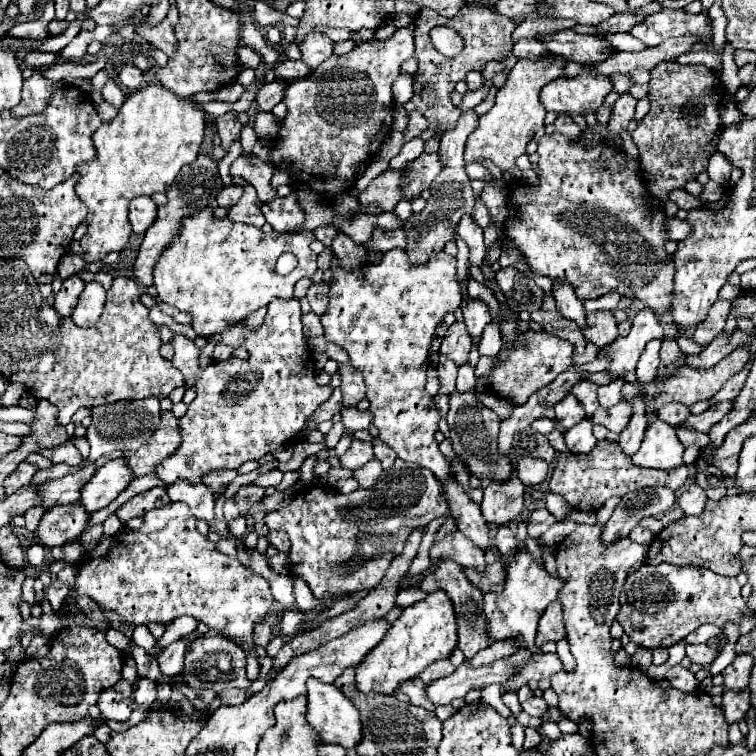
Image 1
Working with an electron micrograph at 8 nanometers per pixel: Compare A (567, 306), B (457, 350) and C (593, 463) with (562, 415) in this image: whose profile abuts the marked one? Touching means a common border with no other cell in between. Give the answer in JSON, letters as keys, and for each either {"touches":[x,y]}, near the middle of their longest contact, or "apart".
{"A":"apart","B":"apart","C":"apart"}

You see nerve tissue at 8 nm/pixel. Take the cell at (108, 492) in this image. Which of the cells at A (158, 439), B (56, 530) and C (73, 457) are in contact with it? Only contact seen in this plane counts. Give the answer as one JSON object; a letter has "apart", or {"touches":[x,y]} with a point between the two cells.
{"A":{"touches":[128,466]},"B":{"touches":[83,508]},"C":"apart"}

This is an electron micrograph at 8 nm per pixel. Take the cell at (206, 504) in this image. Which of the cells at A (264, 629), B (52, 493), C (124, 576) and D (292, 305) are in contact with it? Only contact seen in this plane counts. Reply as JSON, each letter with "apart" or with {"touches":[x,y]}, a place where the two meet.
{"A":"apart","B":"apart","C":{"touches":[187,506]},"D":{"touches":[185,481]}}

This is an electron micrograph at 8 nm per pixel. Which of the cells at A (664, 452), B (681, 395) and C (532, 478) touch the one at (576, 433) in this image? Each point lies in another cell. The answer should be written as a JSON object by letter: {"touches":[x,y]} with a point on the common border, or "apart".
{"A":"apart","B":"apart","C":"apart"}

